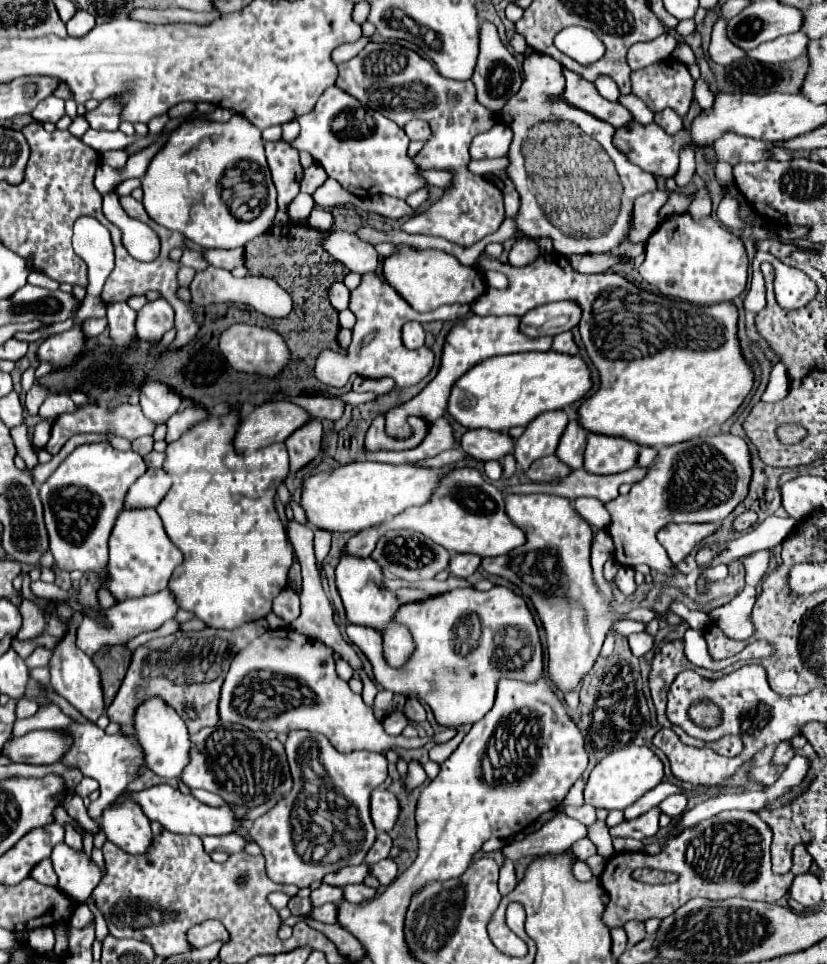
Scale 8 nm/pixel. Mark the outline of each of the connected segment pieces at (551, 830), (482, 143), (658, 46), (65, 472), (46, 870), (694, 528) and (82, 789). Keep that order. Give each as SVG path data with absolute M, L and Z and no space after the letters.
M557 814L555 818L547 820L535 834L527 834L527 838L503 846L501 852L511 860L519 860L525 856L537 858L543 854L557 854L569 850L575 840L585 838L587 833L588 828L584 824L565 814Z
M495 124L489 132L483 132L473 138L469 154L473 158L501 158L507 154L511 144L511 130L507 126Z
M663 34L651 42L637 42L627 52L627 64L631 70L645 68L663 58L669 58L675 44L677 42L671 34Z
M111 442L77 446L57 470L41 484L39 494L45 508L45 524L49 532L55 564L65 570L93 570L105 574L107 540L117 514L123 510L123 498L129 486L147 470L145 460L133 452L121 452Z
M49 858L43 860L43 862L39 862L39 864L31 870L31 878L35 878L37 882L41 882L41 884L45 884L45 886L57 886L57 874L55 874Z
M667 524L657 532L657 540L667 550L669 558L677 564L691 552L697 542L701 542L713 530L715 524Z
M83 778L77 786L75 786L75 794L77 796L81 796L81 798L85 798L85 796L89 796L93 790L97 790L99 788L99 784L95 782L95 780L91 780L91 778Z

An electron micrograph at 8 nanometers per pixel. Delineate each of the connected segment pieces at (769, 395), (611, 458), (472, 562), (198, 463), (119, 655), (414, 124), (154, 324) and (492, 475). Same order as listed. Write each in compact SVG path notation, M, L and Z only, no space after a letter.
M777 362L771 370L771 376L769 376L769 384L761 396L763 402L779 402L783 400L785 396L789 394L789 376L787 376L787 370L781 362Z
M589 434L585 448L585 470L591 474L619 474L635 466L639 446L623 438Z
M453 554L449 562L451 576L457 578L469 578L479 568L481 558L477 554Z
M235 410L227 416L209 416L167 446L163 470L169 472L173 486L157 506L167 536L183 552L183 564L173 572L167 588L179 598L181 610L193 612L209 628L225 630L235 630L247 622L265 618L271 612L273 598L287 588L287 574L293 564L293 546L273 504L277 484L289 472L285 444L271 444L245 456L235 454L233 436L237 424L239 412Z
M107 646L93 656L93 662L101 672L105 706L109 706L113 702L113 698L121 686L121 680L127 672L127 666L131 662L131 650L127 650L125 646Z
M411 120L411 122L405 126L405 134L409 136L409 140L429 142L429 138L431 138L431 128L429 128L427 122L423 122L423 120Z
M165 298L147 302L137 314L137 336L145 342L159 342L173 328L173 308Z
M497 460L485 462L485 476L487 476L489 480L497 482L497 480L501 478L501 474L503 474L503 466L501 466L501 462L497 462Z

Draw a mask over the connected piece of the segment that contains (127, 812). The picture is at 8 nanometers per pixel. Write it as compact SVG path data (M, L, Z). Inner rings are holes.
M135 802L111 804L103 810L101 828L115 846L127 854L145 854L153 842L153 832L147 816Z

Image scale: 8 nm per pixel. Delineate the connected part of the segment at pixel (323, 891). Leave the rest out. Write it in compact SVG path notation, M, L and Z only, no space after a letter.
M321 884L317 890L311 892L311 906L317 908L317 906L323 906L327 902L339 902L343 898L343 888L335 888L335 886L327 886L327 884Z

